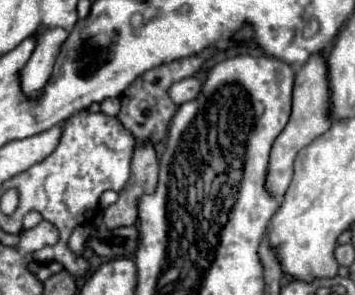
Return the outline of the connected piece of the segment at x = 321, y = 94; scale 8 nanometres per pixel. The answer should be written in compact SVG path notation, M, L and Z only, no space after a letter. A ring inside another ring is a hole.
M313 54L307 64L303 64L295 74L295 86L293 86L293 104L291 104L291 116L287 126L279 132L271 146L269 156L269 168L267 168L267 180L265 190L275 198L281 200L291 178L293 178L293 160L299 150L309 146L315 138L325 134L331 126L331 102L329 102L329 86L327 86L327 64L321 54Z

